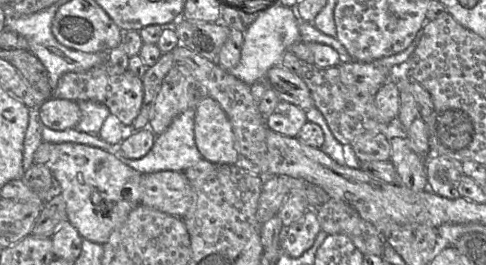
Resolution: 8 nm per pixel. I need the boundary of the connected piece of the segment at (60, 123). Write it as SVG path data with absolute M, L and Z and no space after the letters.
M49 98L38 108L38 116L43 126L53 131L75 128L81 118L77 102Z

